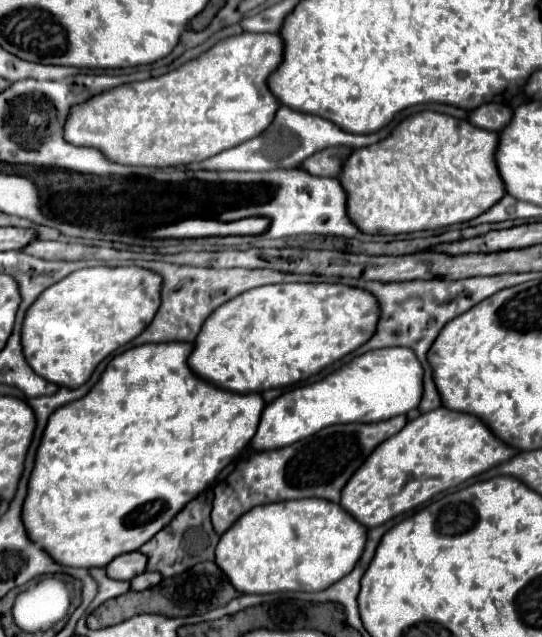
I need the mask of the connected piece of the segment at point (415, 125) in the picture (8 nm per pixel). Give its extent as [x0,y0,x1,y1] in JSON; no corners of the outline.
[339,110,507,234]

